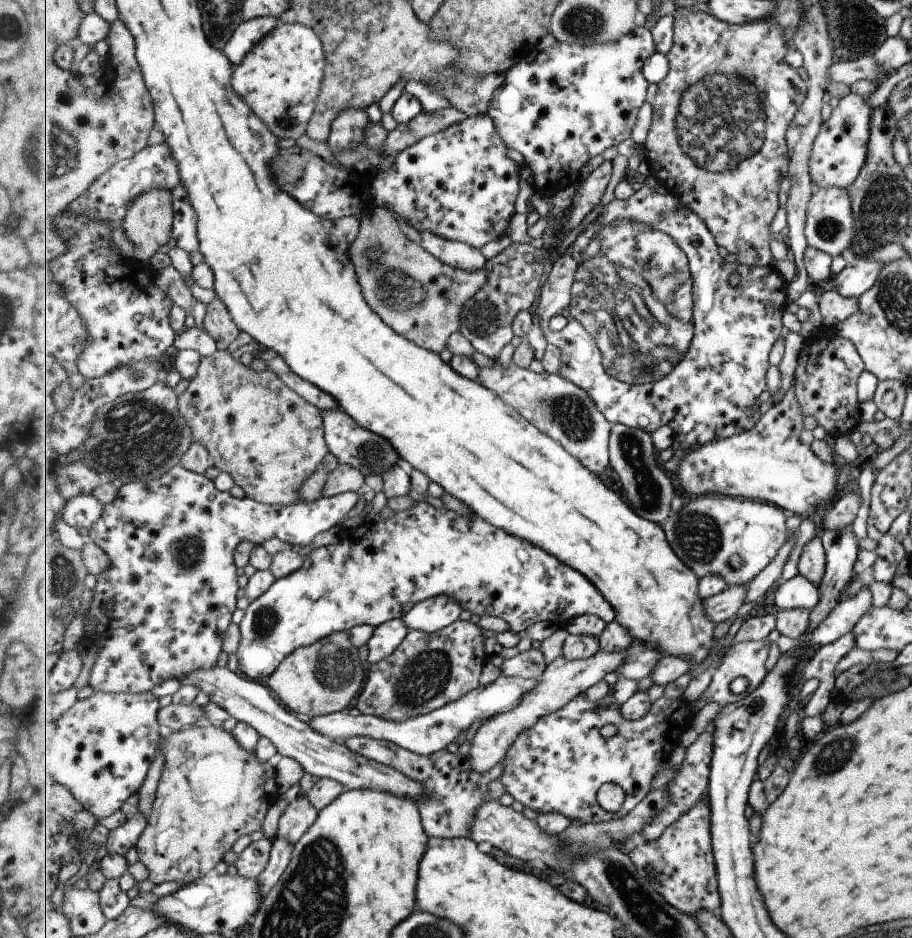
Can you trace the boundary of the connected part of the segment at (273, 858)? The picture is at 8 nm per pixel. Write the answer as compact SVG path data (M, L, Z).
M282 837L274 840L274 846L270 855L270 862L267 869L259 876L258 880L262 884L262 900L279 883L284 876L291 858L294 846Z

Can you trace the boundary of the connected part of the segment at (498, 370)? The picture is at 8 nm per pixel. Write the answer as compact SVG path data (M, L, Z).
M513 361L506 370L497 362L491 368L481 368L479 381L494 391L506 404L514 407L546 436L561 443L570 455L574 455L591 471L599 475L607 470L610 464L612 423L582 387L563 378L559 373L545 371L537 374L533 370L516 366Z

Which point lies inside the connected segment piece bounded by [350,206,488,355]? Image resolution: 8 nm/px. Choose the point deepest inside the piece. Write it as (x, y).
(422, 298)

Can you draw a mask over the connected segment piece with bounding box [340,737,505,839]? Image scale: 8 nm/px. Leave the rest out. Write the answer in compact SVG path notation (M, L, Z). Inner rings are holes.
M353 737L340 740L347 748L385 764L399 772L406 774L409 778L423 782L427 796L421 798L418 803L422 812L423 826L430 837L441 837L452 839L455 837L468 837L475 826L475 812L485 804L493 800L489 795L489 784L494 780L501 780L505 762L499 762L493 770L479 774L471 768L469 756L452 753L448 749L431 754L431 756L420 755L407 750L395 742L379 740L371 737Z

